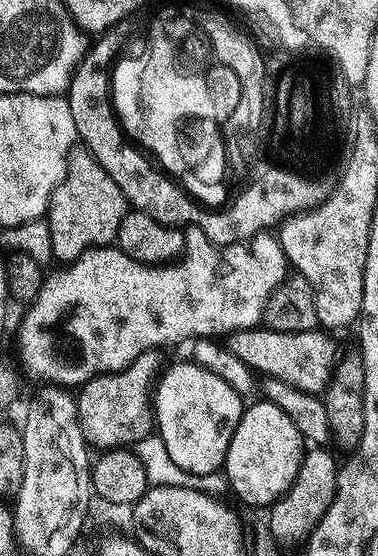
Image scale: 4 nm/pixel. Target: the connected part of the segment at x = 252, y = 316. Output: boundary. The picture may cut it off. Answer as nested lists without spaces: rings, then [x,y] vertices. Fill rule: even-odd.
[[[187,228],[185,235],[186,245],[182,249],[181,258],[169,263],[145,265],[139,261],[133,261],[123,249],[117,247],[91,247],[83,251],[75,261],[69,262],[65,267],[58,267],[54,274],[51,272],[47,276],[46,282],[42,284],[40,295],[36,295],[36,299],[30,302],[28,308],[23,312],[27,313],[23,315],[22,322],[18,325],[19,362],[17,361],[17,364],[20,366],[21,372],[25,376],[27,373],[28,376],[35,377],[40,381],[38,383],[45,383],[47,386],[81,387],[102,373],[118,373],[149,349],[162,351],[165,350],[165,345],[178,345],[181,341],[188,340],[187,342],[189,342],[191,339],[200,337],[222,339],[241,329],[261,326],[263,324],[262,312],[266,309],[272,291],[288,276],[288,262],[277,236],[264,232],[256,234],[251,241],[241,241],[235,245],[214,245],[208,239],[208,235],[204,235],[204,231],[199,229]]]

